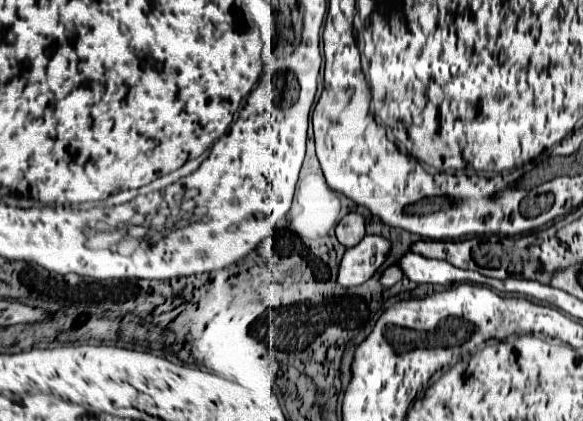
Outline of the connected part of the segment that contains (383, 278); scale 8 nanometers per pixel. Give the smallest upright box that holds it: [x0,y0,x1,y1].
[380,267,402,287]

